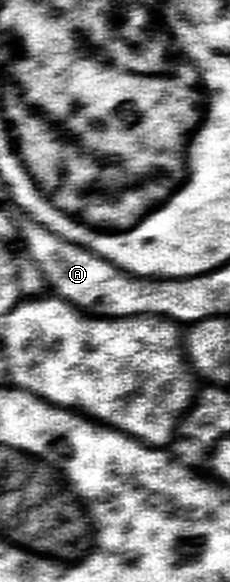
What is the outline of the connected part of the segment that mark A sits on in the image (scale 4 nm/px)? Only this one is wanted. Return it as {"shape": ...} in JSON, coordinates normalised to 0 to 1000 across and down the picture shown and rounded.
{"shape":[[[113,383],[113,388],[91,388],[87,393],[87,407],[100,407],[113,412],[113,421],[130,426],[130,435],[139,440],[139,448],[148,455],[165,459],[170,464],[191,471],[196,481],[209,485],[213,495],[235,495],[257,512],[265,515],[335,527],[357,534],[404,534],[426,541],[457,541],[465,546],[491,548],[500,545],[643,545],[657,548],[717,548],[726,552],[748,552],[748,541],[765,541],[765,555],[778,548],[826,548],[826,545],[843,545],[857,552],[870,552],[870,541],[887,541],[878,534],[835,534],[826,531],[826,524],[809,524],[809,517],[800,517],[800,503],[757,503],[757,497],[678,497],[678,493],[704,493],[704,479],[639,479],[626,476],[591,476],[578,469],[557,469],[539,462],[517,462],[509,455],[491,455],[483,448],[461,447],[452,442],[435,442],[413,435],[396,433],[391,428],[361,428],[348,421],[322,421],[309,414],[283,414],[270,407],[248,407],[222,393],[196,393],[191,388],[170,387],[161,383]]]}

